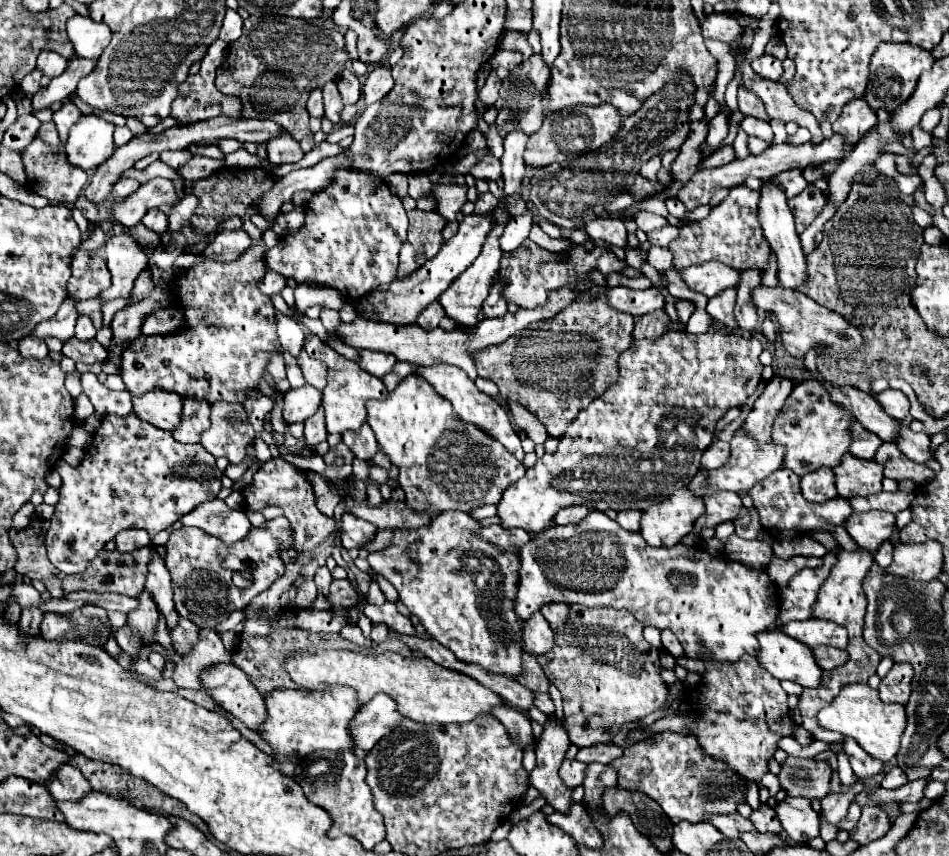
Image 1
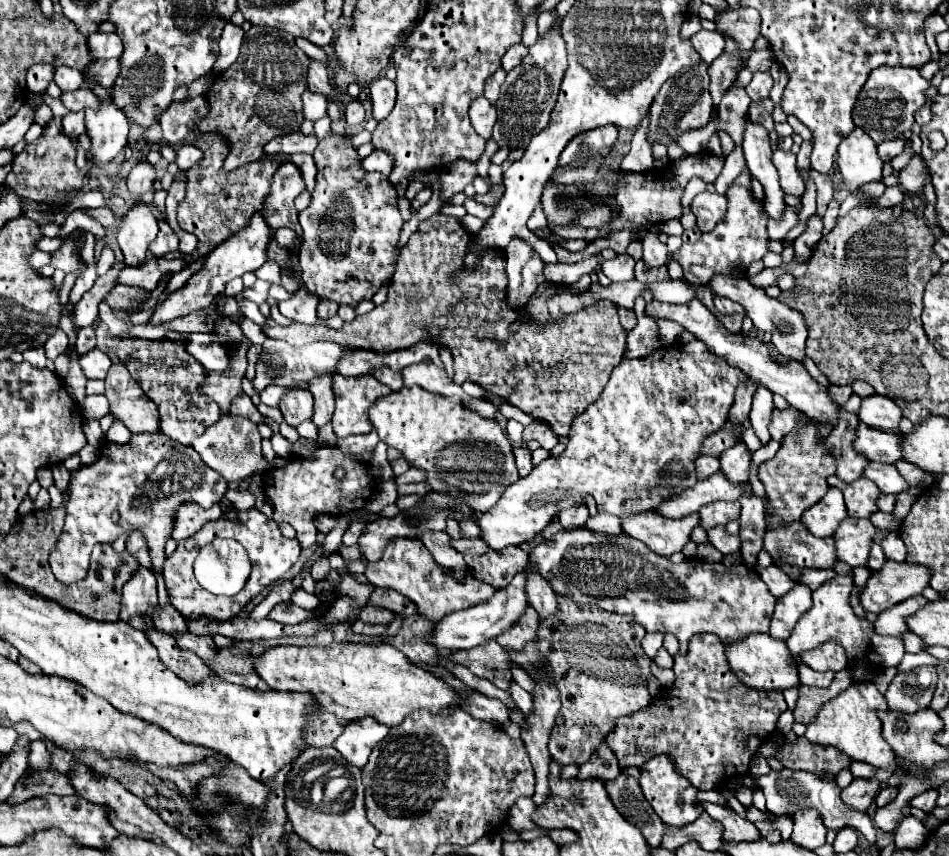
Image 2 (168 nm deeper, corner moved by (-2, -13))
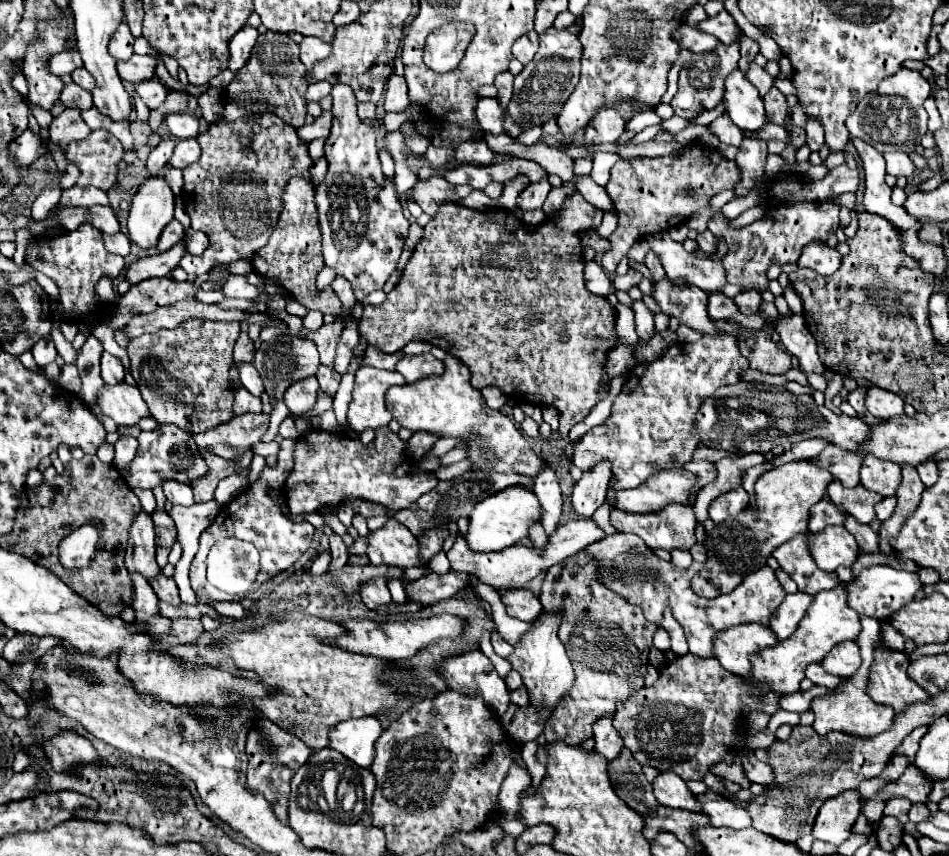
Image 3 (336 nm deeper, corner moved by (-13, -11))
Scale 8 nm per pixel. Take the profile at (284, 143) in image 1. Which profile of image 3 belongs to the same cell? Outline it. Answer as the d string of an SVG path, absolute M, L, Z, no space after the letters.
M291 178L287 182L287 188L283 188L283 212L279 214L279 224L275 226L269 242L255 252L253 256L253 268L255 272L279 280L283 288L287 288L301 304L305 304L309 310L319 310L323 314L335 314L341 308L341 302L333 288L327 288L323 292L315 290L315 278L319 270L323 268L323 256L321 256L321 234L317 226L317 212L313 204L313 184L305 178Z

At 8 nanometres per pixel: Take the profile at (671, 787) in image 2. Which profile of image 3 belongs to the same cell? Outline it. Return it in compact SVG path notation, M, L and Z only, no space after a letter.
M659 772L659 776L653 780L653 792L663 806L699 812L697 796L687 788L685 780L675 776L675 772Z

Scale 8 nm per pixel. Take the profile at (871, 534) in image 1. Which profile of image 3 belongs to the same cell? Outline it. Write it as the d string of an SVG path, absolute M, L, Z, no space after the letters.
M827 526L821 534L811 534L809 542L811 556L827 572L839 566L853 566L859 554L859 544L845 526Z

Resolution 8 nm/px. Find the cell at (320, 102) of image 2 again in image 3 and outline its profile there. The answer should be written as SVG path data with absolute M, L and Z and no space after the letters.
M313 82L313 84L309 84L305 98L307 98L309 102L319 102L321 98L325 98L325 96L331 94L331 88L333 88L333 86L327 84L327 82Z

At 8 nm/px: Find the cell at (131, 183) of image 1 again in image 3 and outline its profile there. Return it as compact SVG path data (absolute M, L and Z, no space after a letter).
M163 140L157 148L151 150L151 154L149 154L147 162L145 162L151 176L161 176L165 172L165 166L167 166L171 154L173 154L173 148L175 148L175 142Z

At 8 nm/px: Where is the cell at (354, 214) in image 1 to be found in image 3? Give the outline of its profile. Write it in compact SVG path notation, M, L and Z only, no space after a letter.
M335 84L331 96L333 96L333 110L331 110L333 126L325 142L325 158L329 162L329 172L323 178L323 182L315 188L315 206L317 206L321 236L323 236L323 260L327 266L335 268L337 276L343 276L345 280L351 282L355 298L363 302L371 292L381 290L389 280L389 276L397 270L397 260L403 252L409 232L409 220L403 216L393 180L387 180L381 170L375 132L369 124L365 124L357 116L357 100L351 88L347 88L347 84Z

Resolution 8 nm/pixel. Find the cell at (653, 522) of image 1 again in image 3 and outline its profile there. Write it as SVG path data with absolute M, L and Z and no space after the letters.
M671 504L663 508L661 512L651 514L631 514L631 512L617 512L611 510L611 524L617 528L617 532L631 532L637 534L651 550L663 548L663 550L689 550L695 544L695 526L697 518L693 512L693 506L681 506Z

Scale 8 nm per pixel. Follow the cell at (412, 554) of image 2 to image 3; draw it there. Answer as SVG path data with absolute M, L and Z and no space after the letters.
M389 518L383 528L369 532L367 556L373 566L397 566L399 570L427 566L419 560L417 536L393 518Z

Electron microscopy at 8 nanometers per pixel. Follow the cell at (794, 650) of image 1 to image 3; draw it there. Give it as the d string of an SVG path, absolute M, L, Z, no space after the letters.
M739 624L727 628L715 636L715 658L725 670L747 678L751 672L749 656L759 654L765 648L771 648L779 642L769 626L763 624Z

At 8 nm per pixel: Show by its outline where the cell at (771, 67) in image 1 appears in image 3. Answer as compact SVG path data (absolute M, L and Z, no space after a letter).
M751 62L749 72L747 72L747 78L749 78L749 80L751 80L751 84L759 90L759 94L761 94L761 96L765 96L765 94L773 88L773 78L765 72L765 68L757 66L755 62Z

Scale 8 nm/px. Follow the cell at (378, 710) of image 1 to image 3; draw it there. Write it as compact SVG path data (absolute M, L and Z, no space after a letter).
M363 716L337 724L329 734L329 748L341 752L357 766L369 768L375 756L375 742L383 734L381 720L375 716Z

